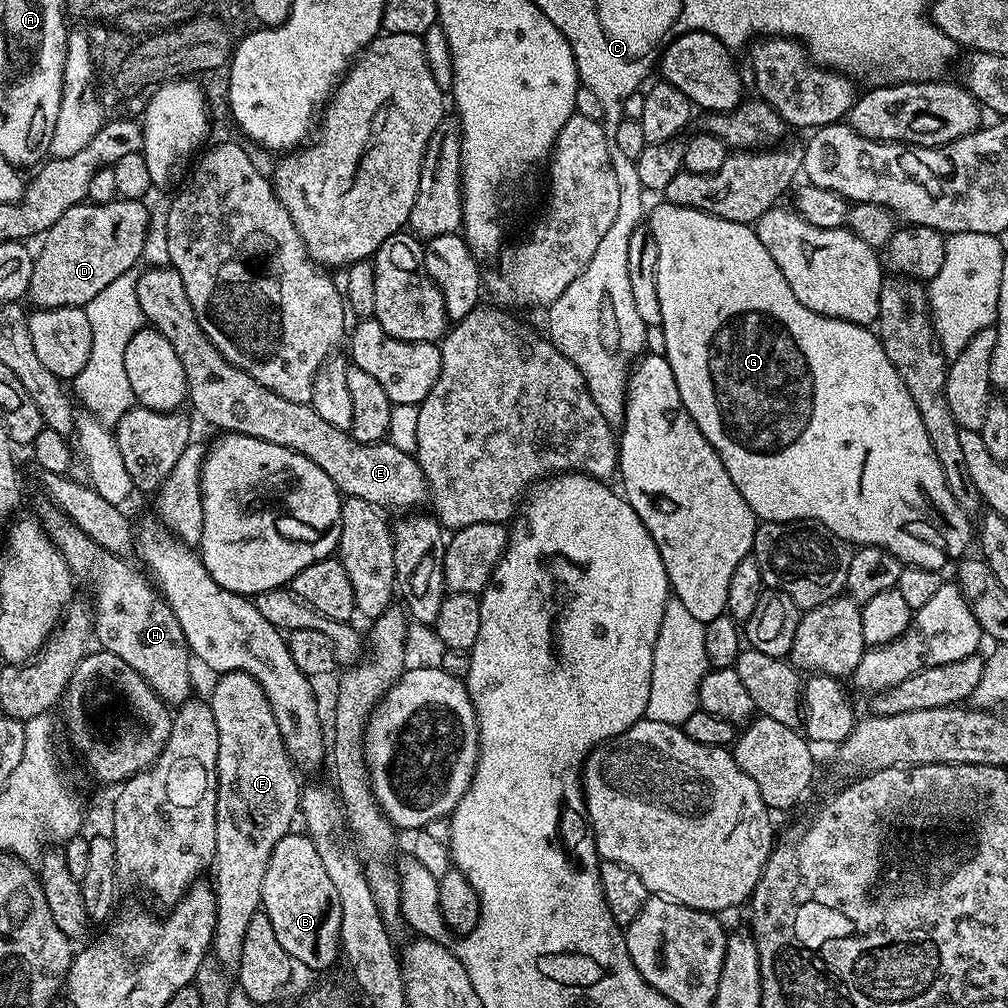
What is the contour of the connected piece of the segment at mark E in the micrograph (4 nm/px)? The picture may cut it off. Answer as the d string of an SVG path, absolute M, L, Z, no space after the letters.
M148 266L143 269L145 272L135 277L137 286L138 304L141 307L145 321L157 332L162 334L162 338L166 338L166 342L170 342L170 346L174 346L174 354L178 354L178 359L181 360L182 368L186 372L188 386L188 402L192 404L197 414L206 422L220 428L219 430L236 433L246 433L250 437L256 437L259 440L272 442L278 446L286 446L287 449L294 450L298 454L302 454L306 458L310 458L310 462L314 462L314 466L319 466L326 474L330 474L330 482L334 482L334 486L340 491L341 497L344 498L362 498L366 502L376 505L381 510L389 510L388 508L397 508L400 514L408 514L419 504L427 505L430 497L428 495L428 483L422 474L422 466L416 461L415 455L411 451L403 452L396 444L388 444L389 442L381 442L378 444L363 444L352 437L351 431L339 428L338 426L330 426L330 422L325 422L318 414L318 410L314 410L311 404L299 404L291 402L288 398L282 398L281 395L275 394L274 391L268 390L266 386L262 386L257 379L254 379L250 374L246 374L242 369L228 362L226 358L222 358L220 351L214 346L214 342L210 342L210 338L206 338L206 334L202 330L202 326L198 326L198 318L194 314L194 306L190 306L190 298L186 298L186 285L182 283L182 274L178 274L178 270L171 266Z

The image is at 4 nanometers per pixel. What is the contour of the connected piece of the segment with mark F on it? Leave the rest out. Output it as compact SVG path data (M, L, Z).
M225 672L212 688L210 703L214 723L218 726L218 770L216 771L216 933L212 938L211 951L221 965L239 965L242 958L242 938L246 938L246 925L256 912L261 911L260 891L262 878L266 878L266 866L274 846L283 836L293 831L300 811L302 783L296 777L297 765L286 750L274 710L254 678L245 672Z

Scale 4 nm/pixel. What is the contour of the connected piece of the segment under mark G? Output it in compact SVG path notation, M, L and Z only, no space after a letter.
M660 202L653 212L651 209L646 227L658 242L658 303L662 306L660 328L664 332L662 355L670 362L670 370L674 370L682 406L686 406L706 442L710 442L718 458L722 458L726 474L730 474L734 486L738 486L738 494L746 498L754 515L761 521L816 520L853 546L885 548L898 557L901 564L914 568L940 570L951 556L963 557L968 543L974 540L973 521L971 524L969 513L954 502L954 494L950 494L950 486L946 486L946 474L942 474L942 466L938 466L938 458L934 458L934 446L930 446L926 426L922 426L922 414L918 414L918 406L914 406L906 382L902 382L898 370L894 370L894 362L886 358L879 335L871 327L823 316L810 310L810 306L802 306L794 290L790 290L790 282L782 278L778 262L774 262L766 246L758 242L755 227L667 202Z

